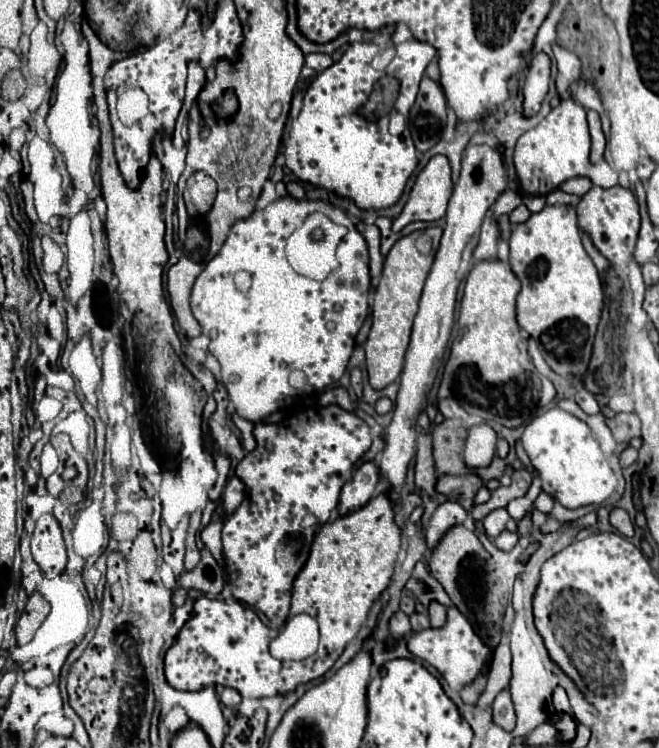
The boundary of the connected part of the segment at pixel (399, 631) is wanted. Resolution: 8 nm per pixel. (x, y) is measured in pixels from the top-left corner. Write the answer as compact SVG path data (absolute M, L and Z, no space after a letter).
M398 611L398 613L390 619L390 631L392 631L392 635L408 635L408 633L410 633L408 615L404 615L402 611Z

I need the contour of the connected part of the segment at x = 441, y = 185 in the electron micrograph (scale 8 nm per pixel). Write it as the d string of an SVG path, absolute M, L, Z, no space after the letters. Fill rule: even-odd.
M434 155L428 165L418 173L416 177L416 183L410 191L410 197L400 213L398 219L394 219L394 225L392 225L392 231L398 233L402 231L408 223L412 221L438 221L446 215L446 205L448 205L448 199L452 195L452 179L450 179L450 161L448 157L444 155Z

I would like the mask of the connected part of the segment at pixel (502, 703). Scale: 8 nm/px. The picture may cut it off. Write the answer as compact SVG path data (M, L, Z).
M502 689L500 695L496 695L492 709L494 709L494 725L500 725L506 731L512 731L516 723L516 715L514 715L514 703L510 699L508 689Z

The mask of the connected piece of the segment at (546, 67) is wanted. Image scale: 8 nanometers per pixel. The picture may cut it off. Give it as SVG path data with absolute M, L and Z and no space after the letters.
M536 55L532 59L530 69L526 71L526 87L524 87L524 115L532 117L538 113L540 103L548 91L550 83L550 59L544 55Z

